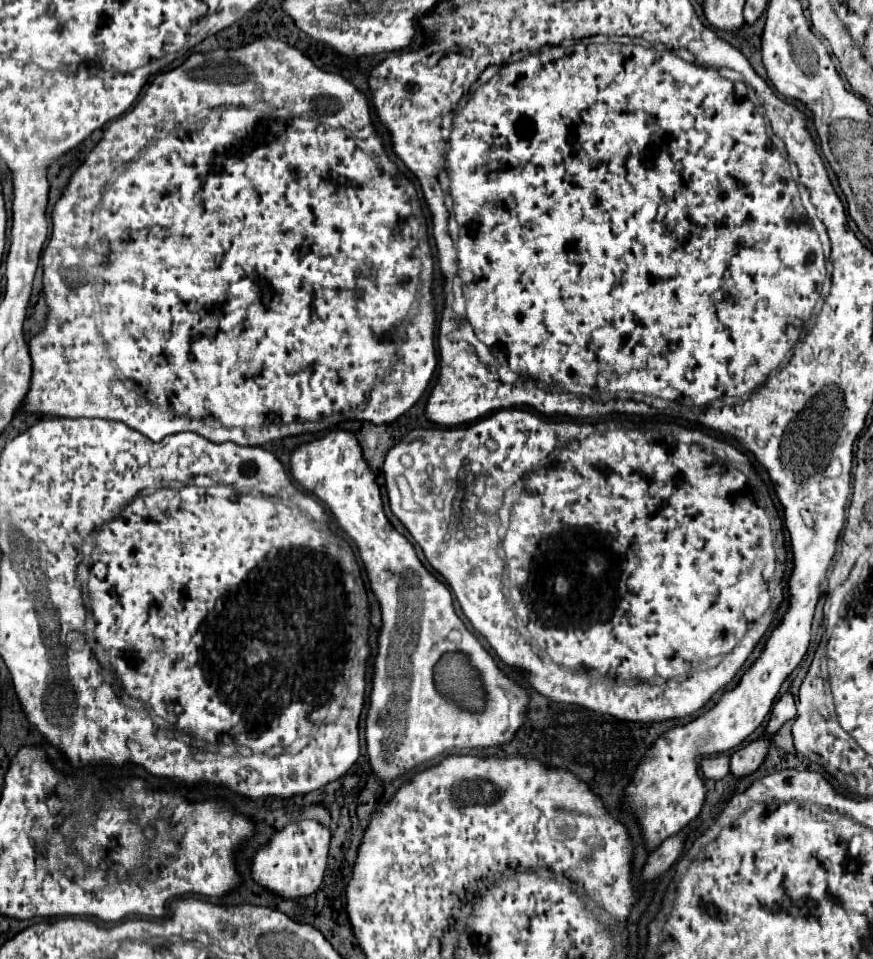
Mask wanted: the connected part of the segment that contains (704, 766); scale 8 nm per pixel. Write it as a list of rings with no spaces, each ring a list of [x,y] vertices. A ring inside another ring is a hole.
[[[708,755],[700,759],[700,769],[706,779],[722,779],[730,771],[730,759],[728,755]]]

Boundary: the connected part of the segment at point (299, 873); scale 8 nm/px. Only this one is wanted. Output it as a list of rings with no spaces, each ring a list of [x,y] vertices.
[[[298,821],[298,823],[286,825],[270,841],[270,845],[266,845],[254,855],[252,877],[260,885],[272,889],[276,895],[282,895],[282,897],[310,895],[322,883],[324,869],[326,869],[328,843],[330,843],[330,831],[316,821]]]

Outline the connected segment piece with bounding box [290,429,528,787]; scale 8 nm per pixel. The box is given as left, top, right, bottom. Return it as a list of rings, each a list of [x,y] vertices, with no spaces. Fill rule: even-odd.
[[[332,429],[326,435],[302,443],[290,453],[290,473],[296,483],[300,483],[308,493],[316,495],[332,513],[336,525],[352,539],[358,547],[360,559],[370,579],[370,589],[380,603],[382,613],[382,629],[378,635],[378,651],[372,659],[372,691],[370,691],[370,707],[366,713],[366,749],[368,763],[376,779],[386,787],[390,781],[406,775],[408,771],[448,753],[468,753],[472,749],[488,749],[508,745],[518,729],[528,721],[528,691],[510,679],[494,661],[494,657],[482,647],[478,637],[468,631],[464,621],[456,617],[452,605],[450,589],[438,581],[428,569],[424,569],[418,559],[414,545],[394,529],[384,513],[384,503],[380,497],[380,487],[376,483],[376,473],[370,469],[362,455],[362,447],[352,431]],[[446,651],[462,651],[468,653],[472,665],[480,671],[480,679],[484,681],[484,689],[488,689],[488,701],[482,713],[472,713],[460,709],[454,701],[442,697],[434,687],[432,669],[436,661]]]

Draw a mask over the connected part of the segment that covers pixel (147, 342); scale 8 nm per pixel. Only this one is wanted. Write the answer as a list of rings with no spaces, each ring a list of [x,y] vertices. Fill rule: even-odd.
[[[260,39],[236,51],[218,49],[212,53],[194,53],[180,67],[154,77],[146,97],[134,109],[110,123],[102,141],[72,175],[64,197],[52,211],[54,229],[42,255],[44,293],[50,311],[46,329],[30,341],[34,371],[24,409],[72,419],[98,417],[122,421],[152,441],[162,441],[172,433],[192,431],[212,443],[234,441],[238,445],[262,445],[288,435],[316,433],[318,429],[324,431],[342,421],[372,421],[376,425],[392,423],[420,399],[438,365],[434,340],[437,313],[432,294],[434,265],[424,221],[415,186],[384,153],[382,139],[376,135],[370,119],[366,95],[344,77],[318,69],[302,51],[278,39]],[[246,209],[258,213],[262,209],[262,221],[256,219],[256,213],[254,219],[248,217],[250,211]],[[416,277],[424,277],[418,289],[419,303],[412,323],[406,325],[404,341],[396,342],[400,323],[404,325],[410,305],[416,301]],[[268,425],[290,427],[292,431],[232,431],[234,427],[262,429]]]

